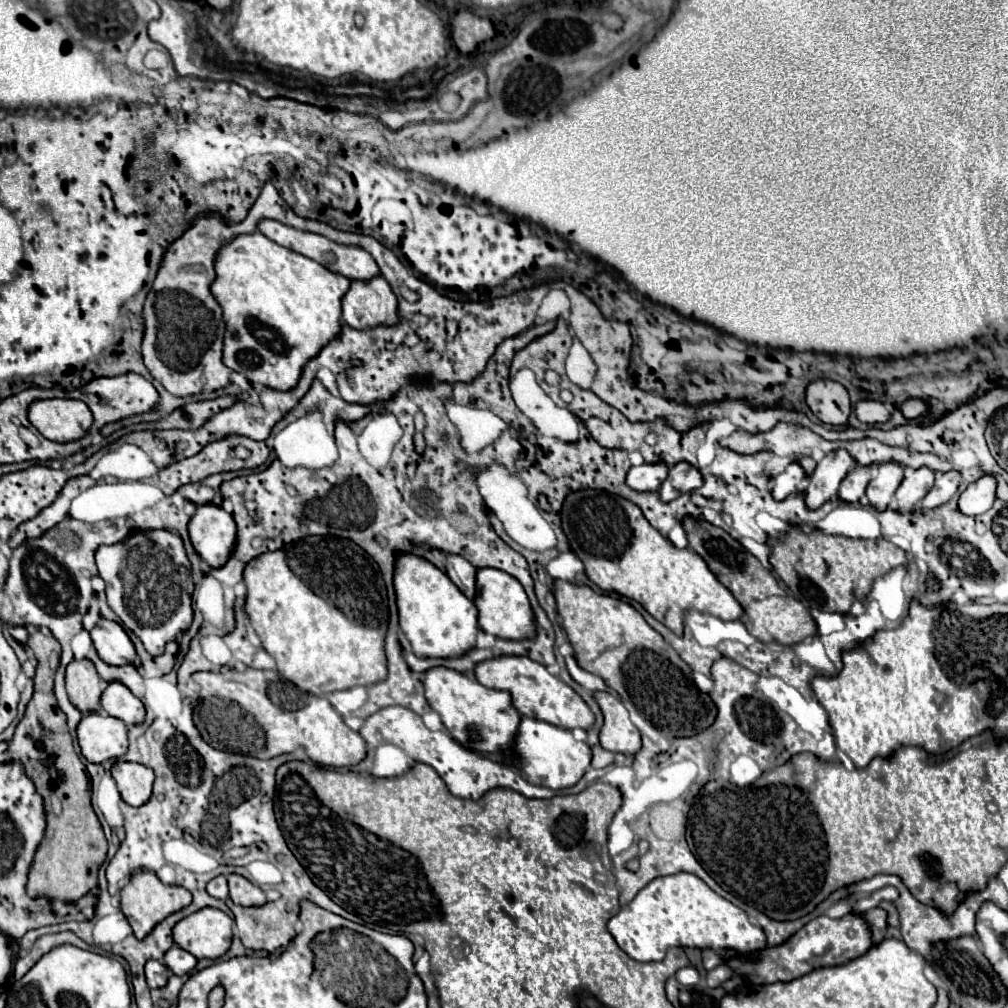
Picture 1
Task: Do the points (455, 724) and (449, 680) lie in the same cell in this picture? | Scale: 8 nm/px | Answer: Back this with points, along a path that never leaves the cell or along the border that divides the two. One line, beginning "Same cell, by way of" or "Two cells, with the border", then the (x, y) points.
Same cell, by way of (452, 711), (448, 686)

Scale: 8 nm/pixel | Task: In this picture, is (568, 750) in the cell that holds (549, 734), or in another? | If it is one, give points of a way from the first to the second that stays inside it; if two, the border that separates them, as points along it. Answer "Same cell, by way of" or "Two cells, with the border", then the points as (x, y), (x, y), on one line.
Same cell, by way of (559, 741)

